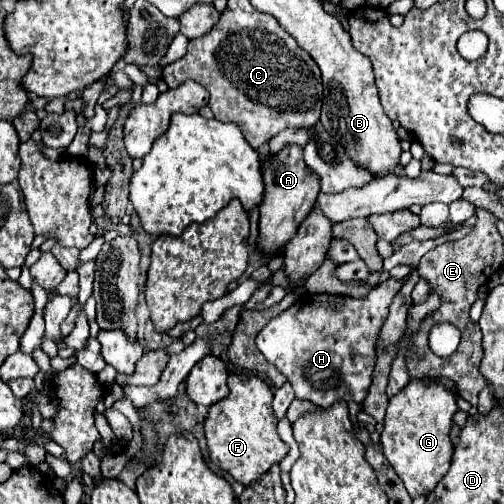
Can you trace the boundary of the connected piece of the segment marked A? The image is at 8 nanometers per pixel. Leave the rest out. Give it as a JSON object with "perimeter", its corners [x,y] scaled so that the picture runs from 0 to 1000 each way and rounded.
{"perimeter":[[[573,286],[558,302],[538,306],[538,313],[522,325],[522,357],[526,357],[526,393],[514,409],[518,433],[514,433],[510,492],[534,508],[558,496],[573,480],[573,472],[581,472],[593,444],[625,409],[637,365],[633,349],[621,337],[613,337],[613,329],[601,321],[601,294],[589,286]]]}

